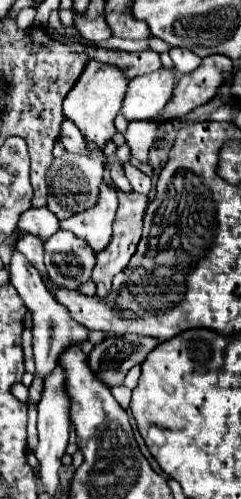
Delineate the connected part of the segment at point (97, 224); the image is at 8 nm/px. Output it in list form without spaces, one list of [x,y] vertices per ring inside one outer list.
[[[104,174],[98,204],[90,212],[82,212],[78,216],[72,216],[60,222],[60,228],[72,230],[76,236],[86,240],[90,248],[94,248],[94,252],[100,252],[102,248],[106,248],[110,240],[110,232],[112,232],[114,212],[118,208],[116,190],[106,186],[106,182],[110,182],[108,174]]]

